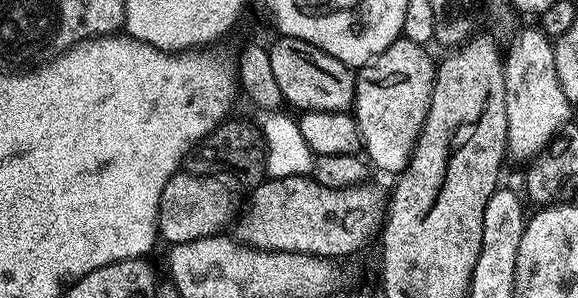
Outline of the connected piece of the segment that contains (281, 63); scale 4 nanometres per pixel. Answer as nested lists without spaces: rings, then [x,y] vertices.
[[[280,36],[268,48],[270,66],[282,90],[284,100],[300,112],[342,112],[353,107],[356,98],[356,72],[348,65],[330,58],[318,46],[298,38]]]

